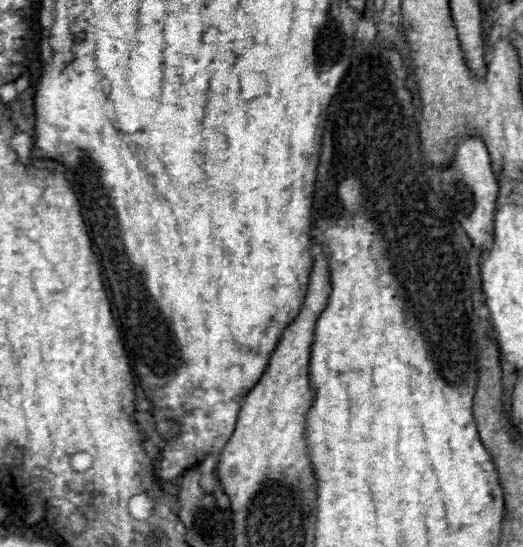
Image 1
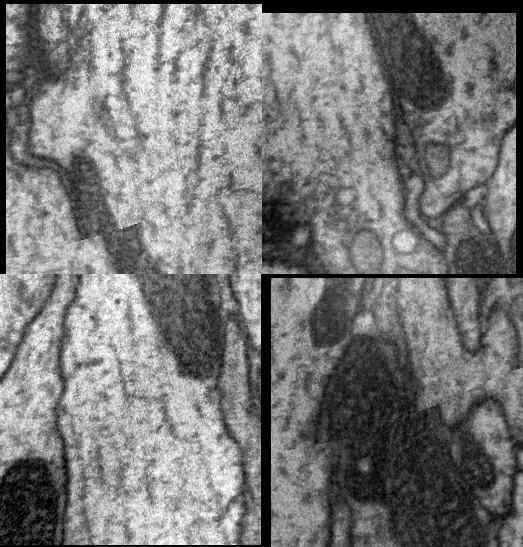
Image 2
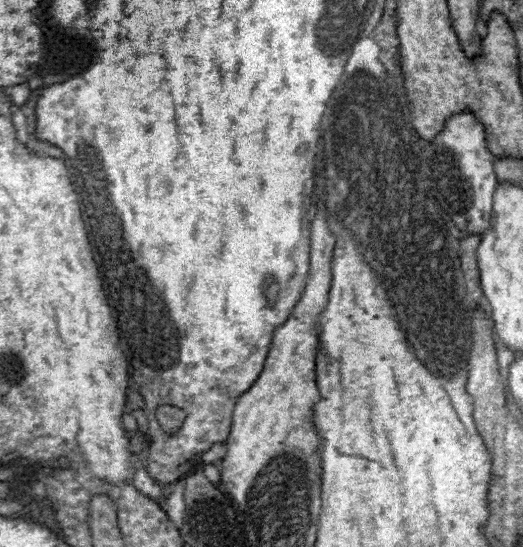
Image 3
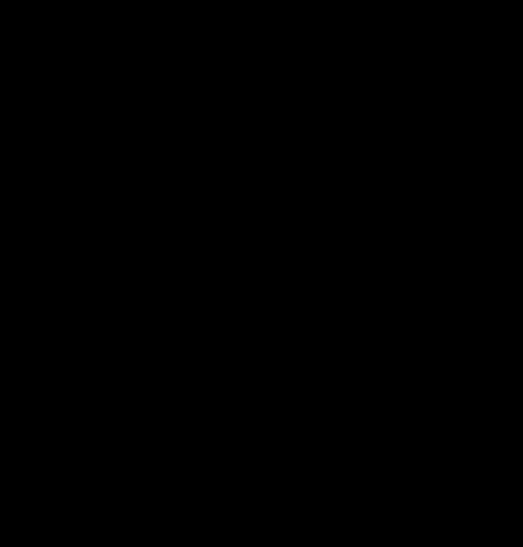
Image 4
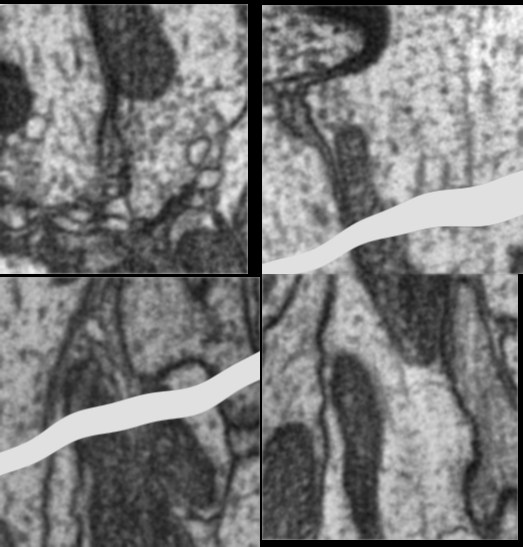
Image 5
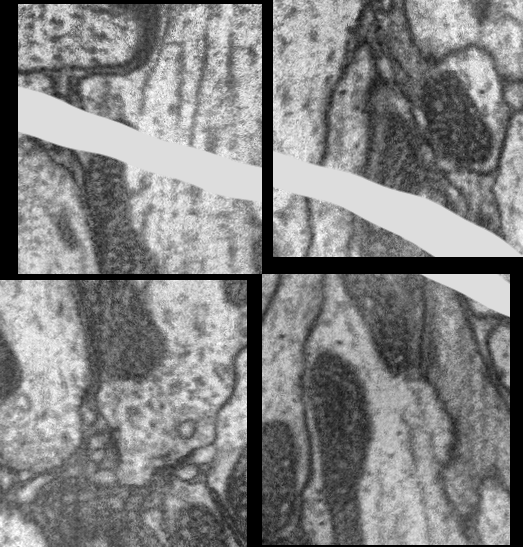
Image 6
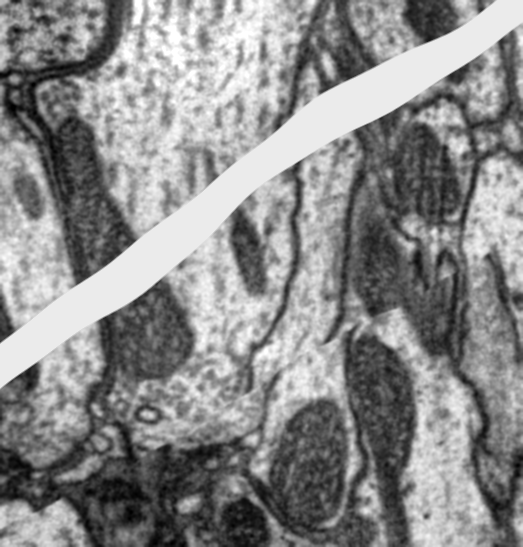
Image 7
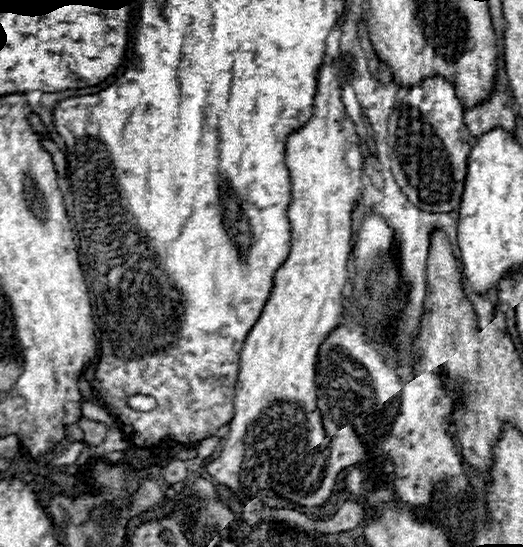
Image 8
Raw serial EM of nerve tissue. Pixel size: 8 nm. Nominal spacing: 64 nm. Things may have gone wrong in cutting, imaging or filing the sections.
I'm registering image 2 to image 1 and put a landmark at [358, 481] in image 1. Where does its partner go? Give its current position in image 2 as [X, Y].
[106, 475]

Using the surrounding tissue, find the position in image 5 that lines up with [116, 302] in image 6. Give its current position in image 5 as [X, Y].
[129, 12]

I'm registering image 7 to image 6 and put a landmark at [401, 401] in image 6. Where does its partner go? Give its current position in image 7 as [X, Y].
[443, 397]

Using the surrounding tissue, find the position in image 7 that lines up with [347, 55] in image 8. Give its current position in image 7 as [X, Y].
[327, 29]

